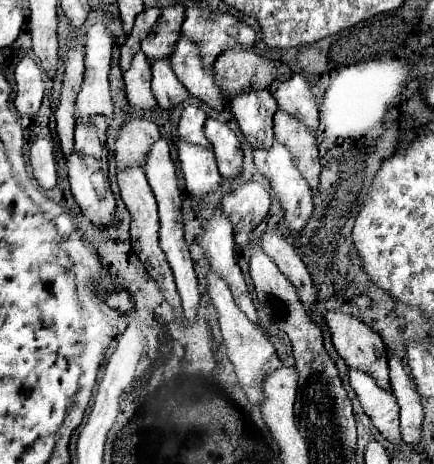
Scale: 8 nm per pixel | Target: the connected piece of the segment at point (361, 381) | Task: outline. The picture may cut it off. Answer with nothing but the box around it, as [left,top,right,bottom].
[349,367,401,443]

